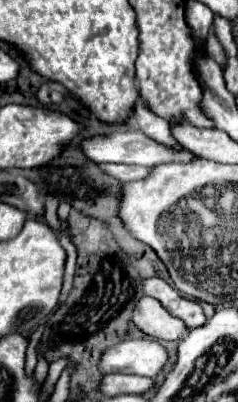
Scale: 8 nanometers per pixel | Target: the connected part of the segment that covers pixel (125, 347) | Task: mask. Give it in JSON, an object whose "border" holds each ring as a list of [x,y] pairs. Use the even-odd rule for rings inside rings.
{"border":[[[124,340],[110,350],[100,360],[102,372],[106,374],[138,374],[138,376],[158,376],[168,362],[166,348],[156,340]]]}

